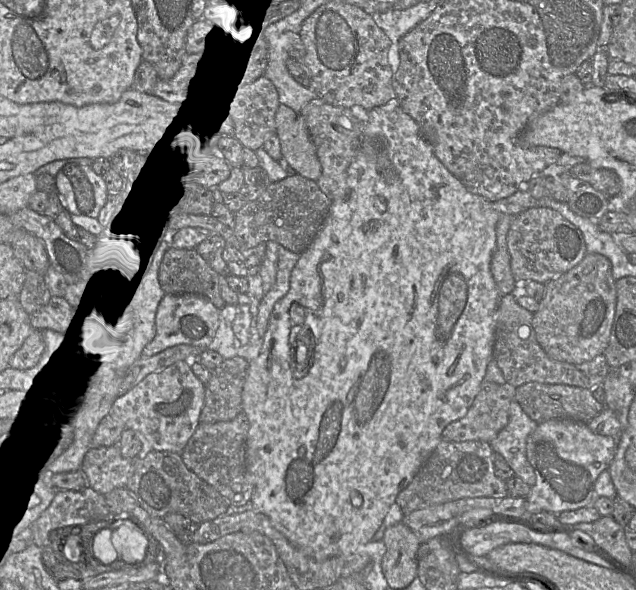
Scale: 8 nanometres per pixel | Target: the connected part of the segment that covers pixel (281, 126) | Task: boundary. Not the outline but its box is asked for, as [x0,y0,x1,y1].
[275,104,321,182]

